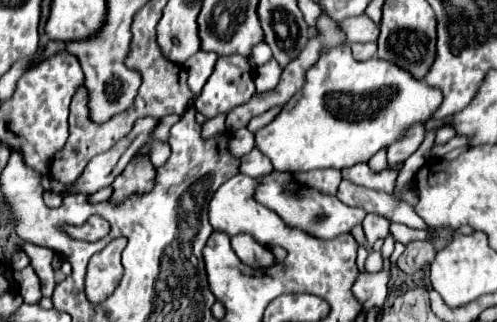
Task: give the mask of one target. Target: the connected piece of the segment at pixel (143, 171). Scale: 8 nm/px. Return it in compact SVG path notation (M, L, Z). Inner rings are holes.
M138 153L126 165L122 175L118 175L116 181L112 183L114 193L112 193L110 201L122 201L122 197L136 193L136 191L142 193L142 191L150 189L150 185L154 185L154 167L146 155Z

